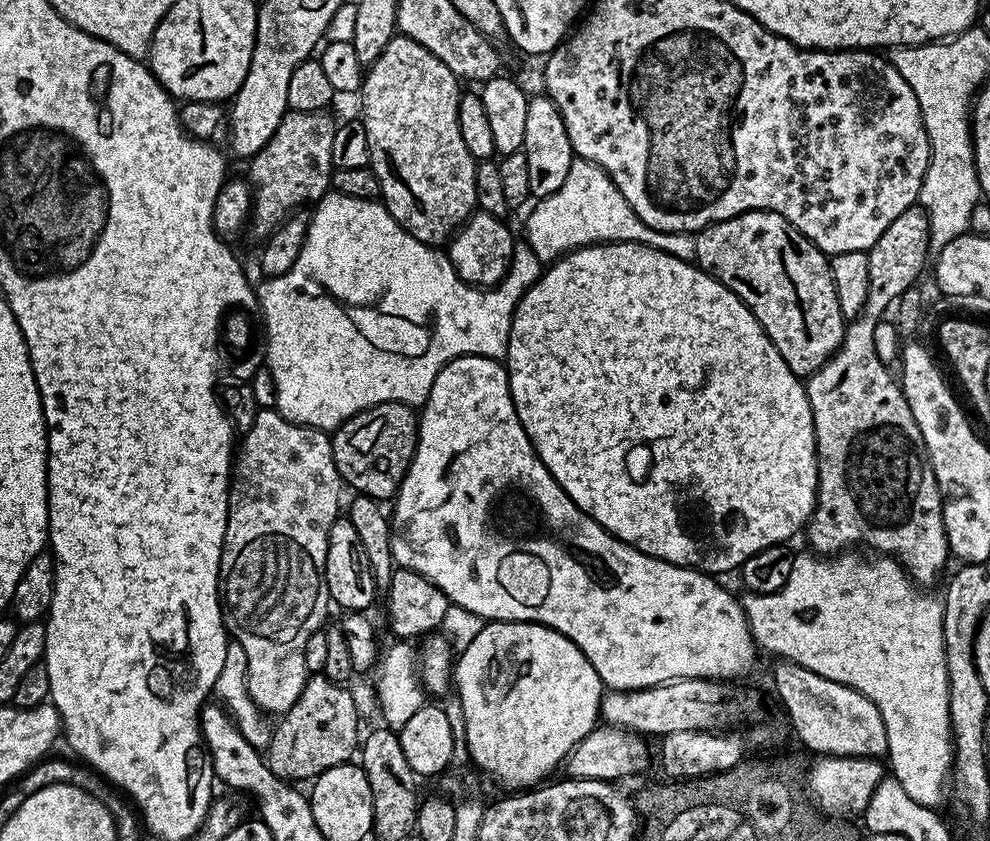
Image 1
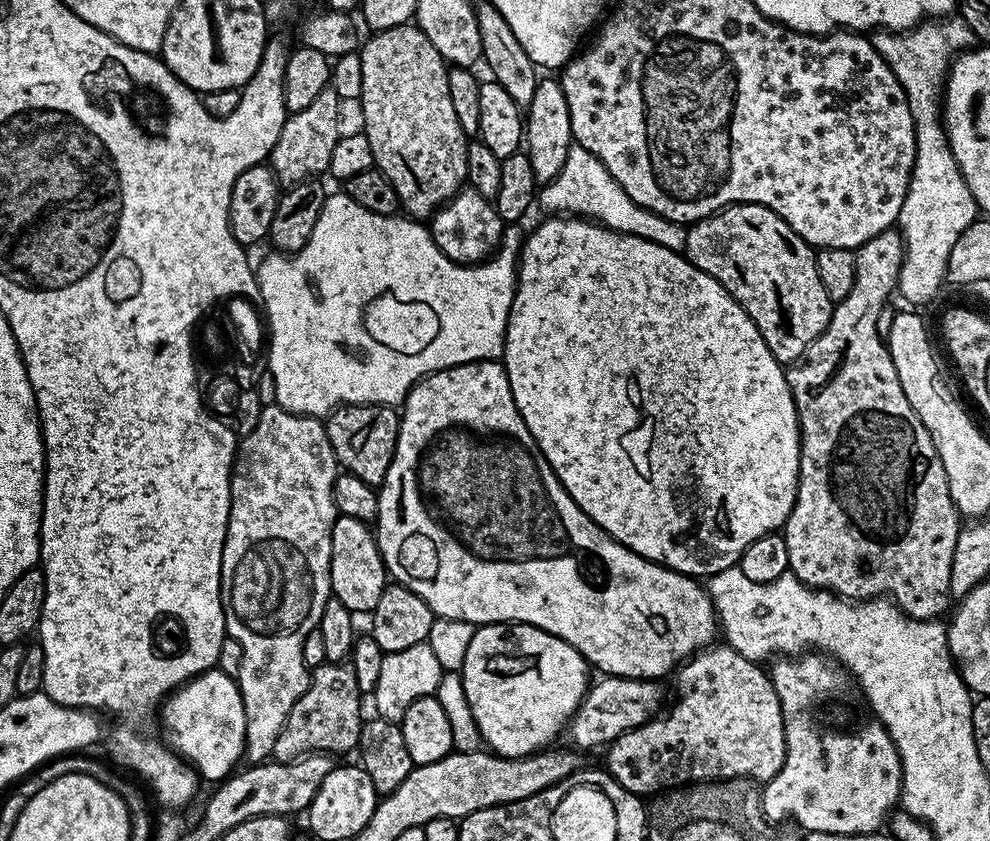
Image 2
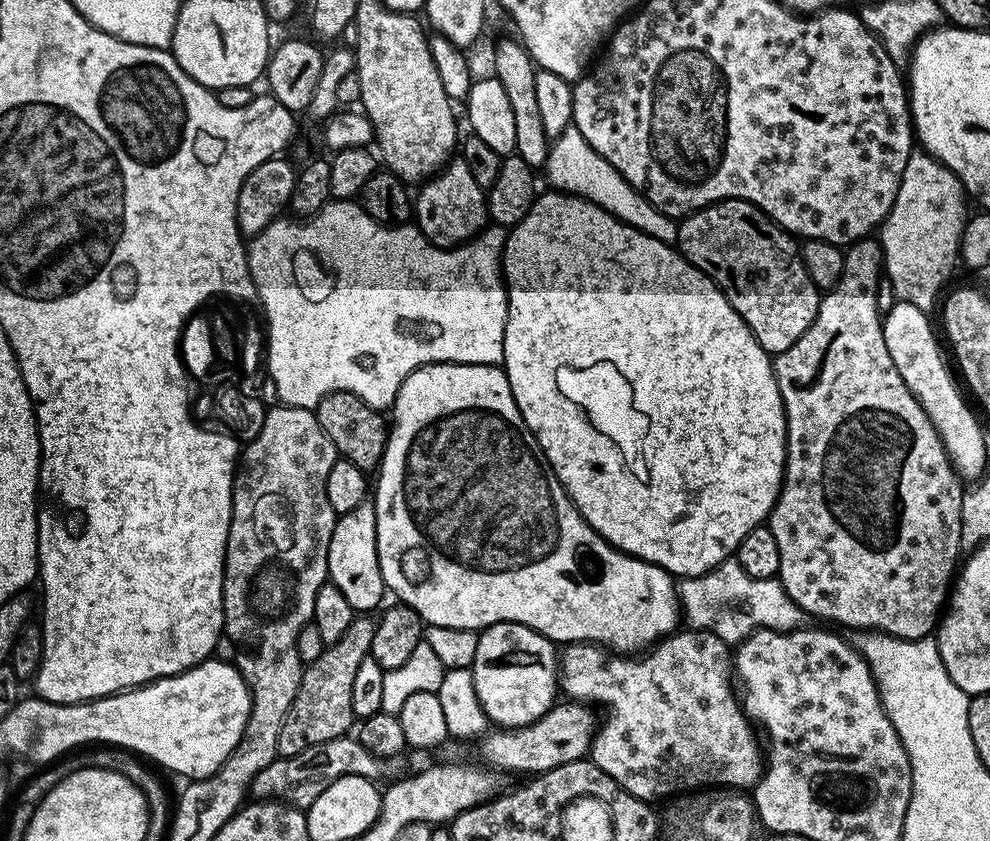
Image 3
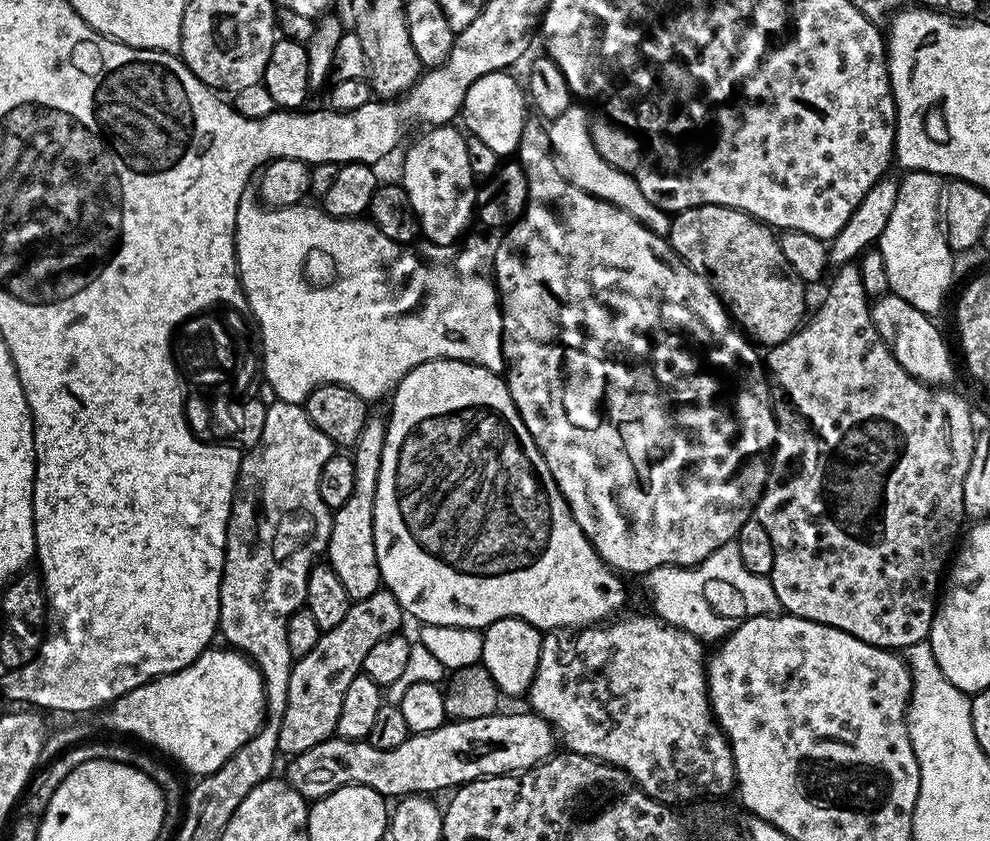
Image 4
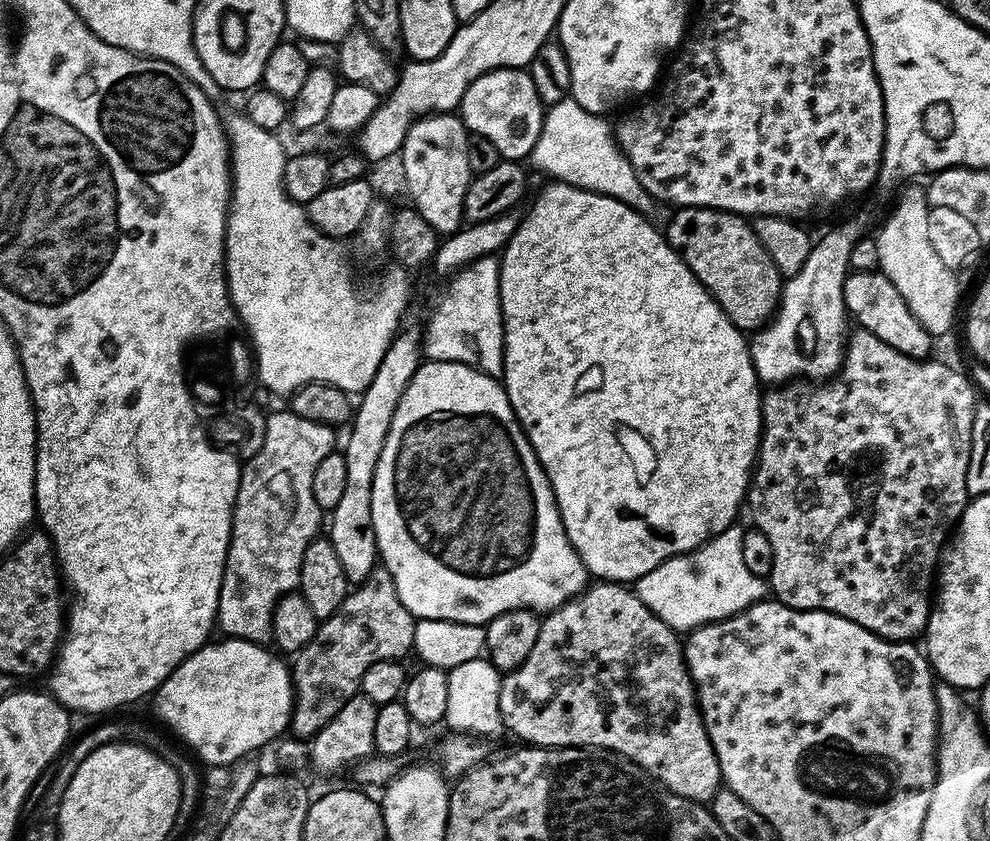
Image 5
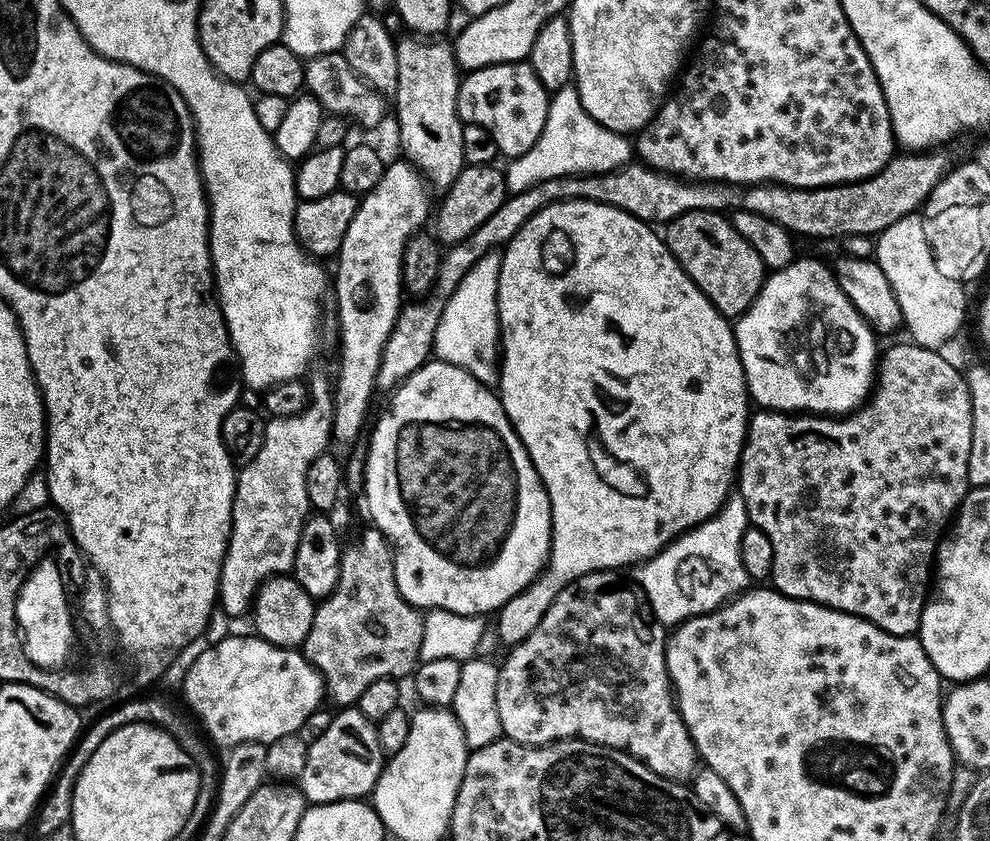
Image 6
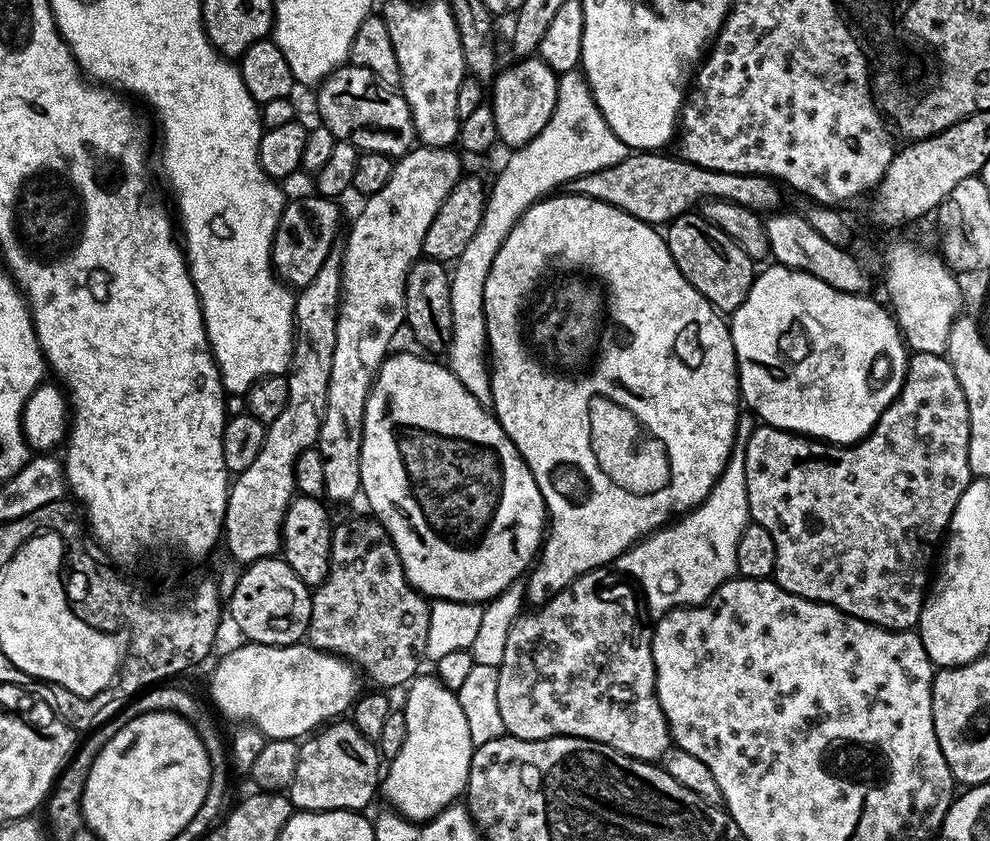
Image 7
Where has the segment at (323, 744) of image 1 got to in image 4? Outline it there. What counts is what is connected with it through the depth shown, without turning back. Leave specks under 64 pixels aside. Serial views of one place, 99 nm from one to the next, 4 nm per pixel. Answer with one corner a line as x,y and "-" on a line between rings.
387,590
375,592
370,598
352,601
346,618
342,618
334,630
321,632
310,654
295,657
290,670
290,690
286,690
286,714
282,714
282,730
278,730
278,753
291,758
336,736
346,686
361,675
366,654
370,654
382,638
397,635
403,620
406,613
394,594

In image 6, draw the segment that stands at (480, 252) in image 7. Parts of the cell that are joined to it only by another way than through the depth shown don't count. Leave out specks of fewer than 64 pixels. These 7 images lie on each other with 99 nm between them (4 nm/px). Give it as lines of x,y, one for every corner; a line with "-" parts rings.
499,251
483,256
462,278
458,290
448,300
446,310
438,322
435,359
445,360
464,368
471,376
485,382
496,382
500,378
498,349
500,348
500,315
498,314
498,274
500,273

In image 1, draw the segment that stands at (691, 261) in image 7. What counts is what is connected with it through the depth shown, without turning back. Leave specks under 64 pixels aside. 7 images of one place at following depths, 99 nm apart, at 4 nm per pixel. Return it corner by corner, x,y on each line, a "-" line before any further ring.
743,212
695,233
695,263
725,284
752,311
770,342
795,376
807,378
840,347
846,321
838,306
829,257
777,212

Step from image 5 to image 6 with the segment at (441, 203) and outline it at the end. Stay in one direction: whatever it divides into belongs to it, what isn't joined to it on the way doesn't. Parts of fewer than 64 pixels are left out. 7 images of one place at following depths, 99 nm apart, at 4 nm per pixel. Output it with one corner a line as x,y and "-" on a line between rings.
404,34
404,37
399,37
396,40
396,53
398,54
398,86
394,93
394,101
396,100
396,109
394,115
397,118
398,126
400,127
401,146
403,155
406,157
409,164
413,164
415,168
420,169
424,175
425,181
433,189
445,190
454,182
454,178
458,178
458,174
466,167
464,163
464,155
462,154
462,130
464,129
464,121
461,120
458,110
456,109
456,95
460,89
462,79
462,69
456,62
456,54
451,43
443,44
443,39
440,38
421,38
415,34

